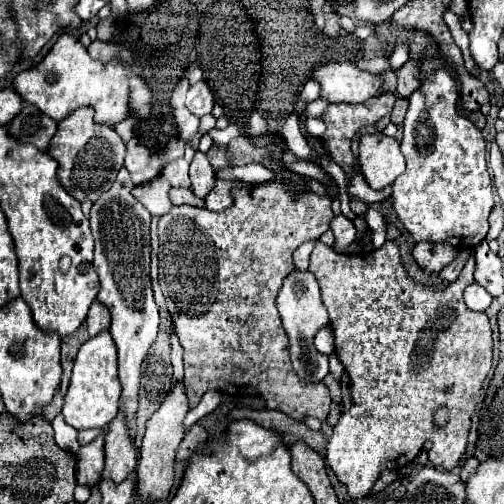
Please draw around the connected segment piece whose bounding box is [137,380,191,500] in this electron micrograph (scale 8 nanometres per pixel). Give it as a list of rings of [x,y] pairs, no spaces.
[[[183,380],[175,382],[175,386],[165,396],[161,408],[147,422],[147,432],[145,432],[145,438],[143,438],[143,444],[141,444],[141,456],[139,456],[139,466],[137,466],[137,474],[139,474],[137,488],[139,488],[141,498],[163,500],[163,498],[169,496],[169,490],[173,486],[175,454],[177,454],[177,448],[179,448],[179,444],[185,436],[183,420],[185,420],[189,410],[191,410],[191,406],[189,406],[189,398],[187,398]]]

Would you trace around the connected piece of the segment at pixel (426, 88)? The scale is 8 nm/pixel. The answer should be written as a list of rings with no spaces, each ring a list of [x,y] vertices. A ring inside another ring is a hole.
[[[437,70],[427,76],[417,72],[425,82],[409,96],[409,110],[403,122],[401,152],[407,160],[407,170],[393,182],[391,200],[401,224],[411,234],[413,242],[449,242],[455,248],[475,248],[485,240],[489,230],[489,212],[493,208],[493,184],[487,172],[487,150],[481,132],[475,124],[457,114],[457,82],[447,70]]]

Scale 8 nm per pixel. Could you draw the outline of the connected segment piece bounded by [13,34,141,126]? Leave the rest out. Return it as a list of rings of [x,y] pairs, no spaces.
[[[61,34],[53,48],[49,50],[49,54],[37,66],[27,68],[13,78],[13,88],[21,96],[21,100],[37,106],[43,114],[49,114],[49,118],[53,118],[55,122],[67,118],[73,110],[81,106],[93,106],[95,122],[113,126],[129,114],[127,72],[123,68],[125,62],[129,62],[133,70],[141,74],[141,68],[129,50],[123,48],[117,60],[101,64],[99,60],[93,60],[87,54],[87,48],[73,34]]]

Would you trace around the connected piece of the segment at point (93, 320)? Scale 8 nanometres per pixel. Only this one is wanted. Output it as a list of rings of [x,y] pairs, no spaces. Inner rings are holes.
[[[95,300],[95,302],[91,304],[91,308],[89,308],[89,314],[87,314],[85,322],[87,322],[87,330],[89,330],[89,334],[91,334],[91,336],[97,336],[101,330],[107,330],[109,324],[111,324],[109,308]]]

